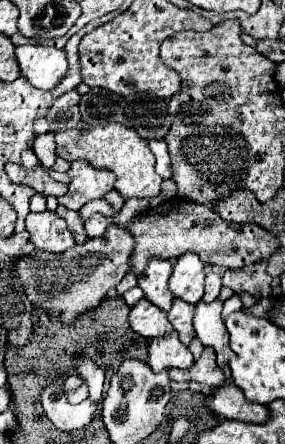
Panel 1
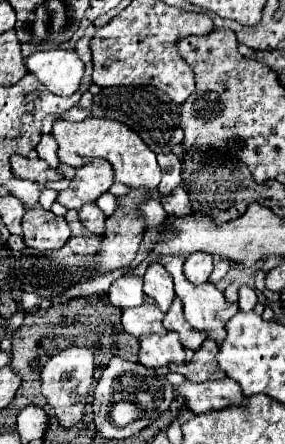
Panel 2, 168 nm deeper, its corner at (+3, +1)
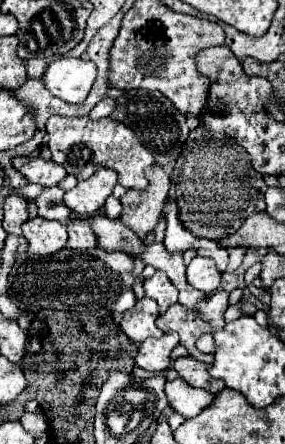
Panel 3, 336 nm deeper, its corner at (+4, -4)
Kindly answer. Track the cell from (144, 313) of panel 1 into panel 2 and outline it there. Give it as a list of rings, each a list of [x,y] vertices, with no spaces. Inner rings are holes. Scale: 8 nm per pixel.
[[[144,297],[142,305],[132,307],[132,309],[124,309],[122,327],[138,339],[152,335],[152,333],[164,335],[166,329],[162,325],[162,319],[164,319],[164,313],[158,309],[158,305],[150,297]]]

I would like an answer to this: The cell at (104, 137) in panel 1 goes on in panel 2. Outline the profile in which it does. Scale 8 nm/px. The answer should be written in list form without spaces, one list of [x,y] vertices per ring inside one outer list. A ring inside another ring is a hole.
[[[88,117],[80,123],[72,123],[66,119],[56,119],[52,127],[52,135],[58,141],[58,157],[60,163],[70,167],[80,167],[91,162],[92,159],[106,159],[114,167],[114,181],[120,181],[128,187],[144,187],[156,189],[160,183],[160,167],[156,163],[156,153],[148,149],[148,145],[124,123],[102,119],[102,117]]]

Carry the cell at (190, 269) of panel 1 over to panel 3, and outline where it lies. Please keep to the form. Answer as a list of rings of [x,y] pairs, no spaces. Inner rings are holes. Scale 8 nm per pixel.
[[[195,256],[187,266],[187,282],[205,294],[213,294],[221,282],[221,272],[215,268],[211,258]]]

